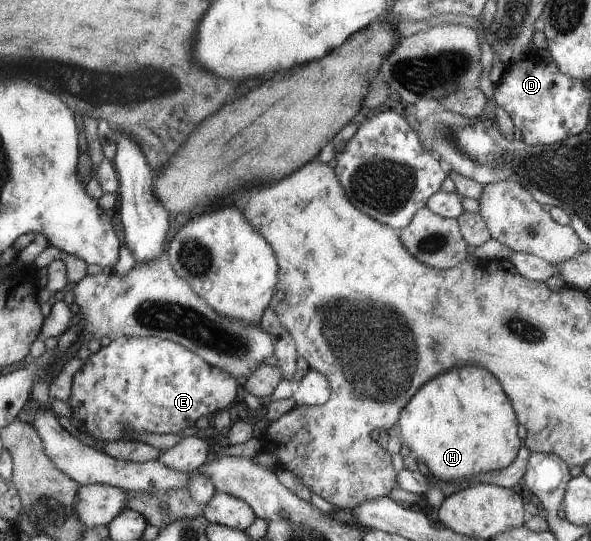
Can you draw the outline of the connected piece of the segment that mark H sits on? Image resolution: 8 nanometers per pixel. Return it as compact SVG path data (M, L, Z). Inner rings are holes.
M467 364L463 369L449 369L441 377L435 377L413 396L400 413L398 421L400 439L411 450L417 463L421 461L422 470L433 474L442 482L464 480L476 473L505 469L516 459L521 439L517 435L517 418L509 397L503 393L501 383L483 367Z

